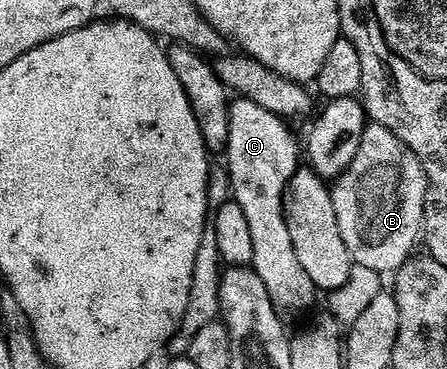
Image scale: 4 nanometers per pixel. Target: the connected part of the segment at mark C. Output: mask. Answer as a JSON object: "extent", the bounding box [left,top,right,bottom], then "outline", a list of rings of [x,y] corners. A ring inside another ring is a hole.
{"extent":[224,99,320,321],"outline":[[[235,99],[230,112],[231,134],[224,158],[233,199],[240,210],[244,210],[252,229],[252,267],[260,274],[264,286],[268,286],[268,298],[272,298],[272,306],[283,321],[298,320],[320,297],[320,290],[312,278],[308,278],[304,266],[300,266],[300,258],[296,258],[296,246],[292,246],[292,234],[288,234],[284,210],[286,187],[300,167],[298,140],[290,133],[291,125],[287,121],[272,114],[272,110],[264,110],[264,106],[256,106],[256,102]]]}

